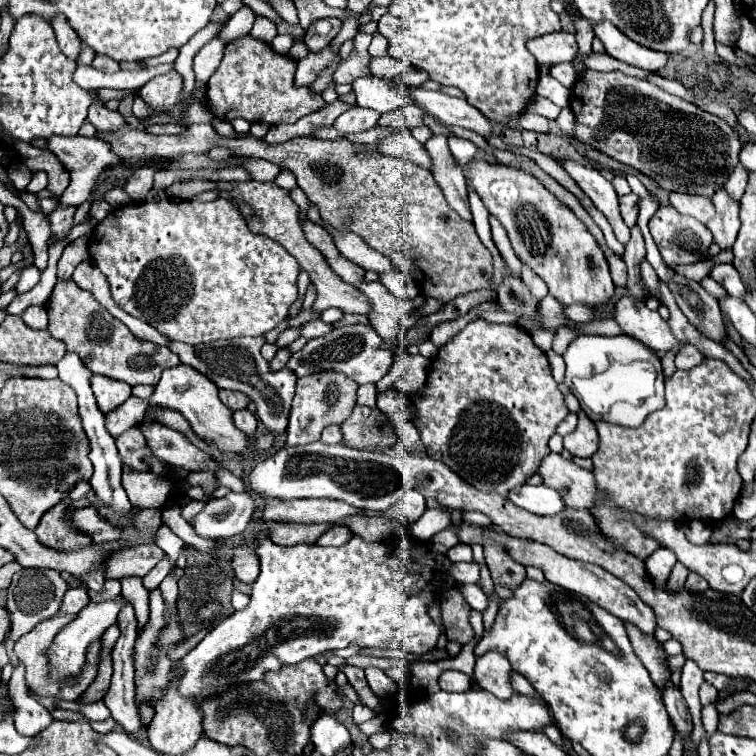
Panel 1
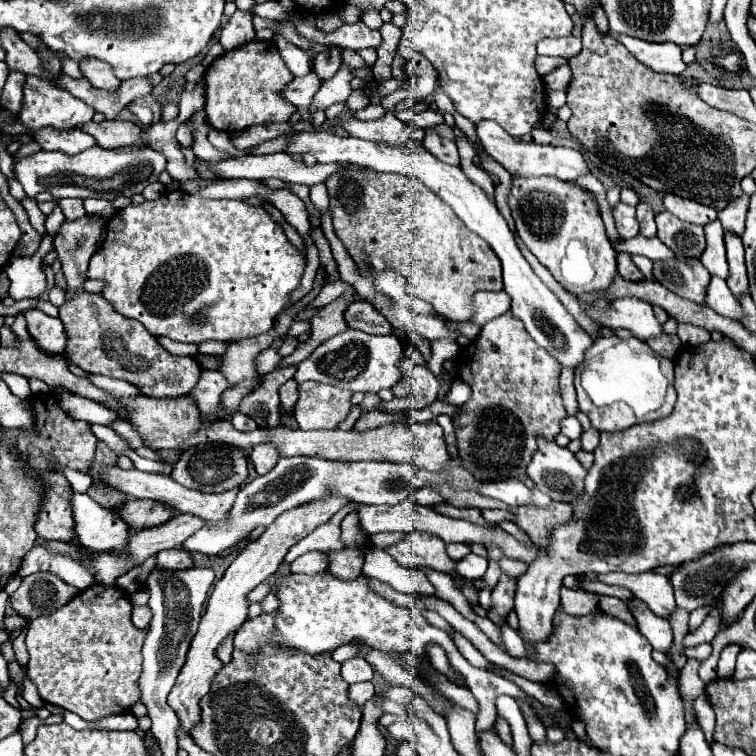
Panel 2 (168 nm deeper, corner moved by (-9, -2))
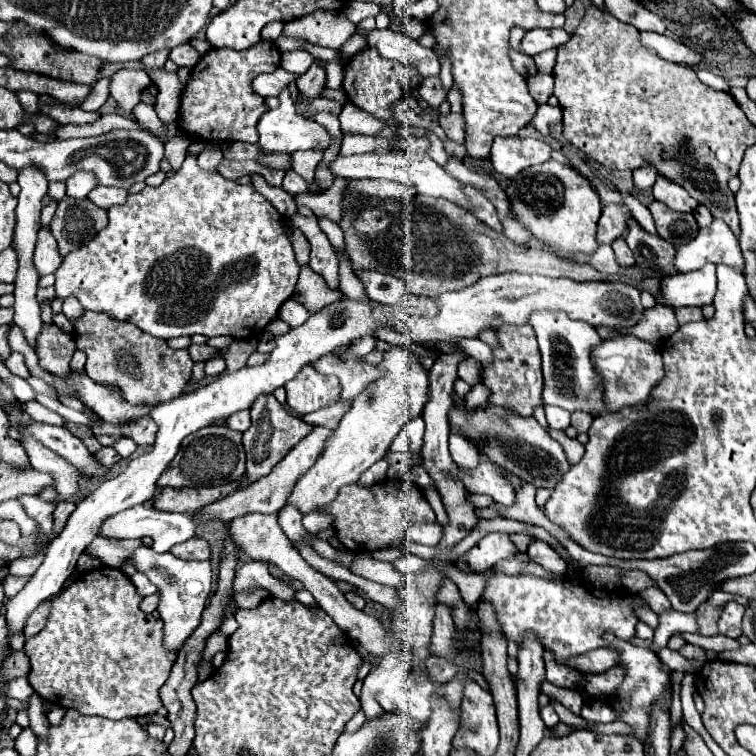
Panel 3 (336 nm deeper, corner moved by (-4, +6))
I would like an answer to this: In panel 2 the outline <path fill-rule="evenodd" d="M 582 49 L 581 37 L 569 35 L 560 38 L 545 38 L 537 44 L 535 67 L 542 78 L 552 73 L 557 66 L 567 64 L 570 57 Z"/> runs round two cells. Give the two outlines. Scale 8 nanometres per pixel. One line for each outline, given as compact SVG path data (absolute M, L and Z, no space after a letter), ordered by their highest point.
M569 35L560 38L545 38L537 44L537 56L552 56L570 59L582 49L581 37Z
M537 56L535 61L535 67L539 75L543 78L549 73L552 73L552 71L554 71L557 66L567 64L568 62L569 59L562 57Z

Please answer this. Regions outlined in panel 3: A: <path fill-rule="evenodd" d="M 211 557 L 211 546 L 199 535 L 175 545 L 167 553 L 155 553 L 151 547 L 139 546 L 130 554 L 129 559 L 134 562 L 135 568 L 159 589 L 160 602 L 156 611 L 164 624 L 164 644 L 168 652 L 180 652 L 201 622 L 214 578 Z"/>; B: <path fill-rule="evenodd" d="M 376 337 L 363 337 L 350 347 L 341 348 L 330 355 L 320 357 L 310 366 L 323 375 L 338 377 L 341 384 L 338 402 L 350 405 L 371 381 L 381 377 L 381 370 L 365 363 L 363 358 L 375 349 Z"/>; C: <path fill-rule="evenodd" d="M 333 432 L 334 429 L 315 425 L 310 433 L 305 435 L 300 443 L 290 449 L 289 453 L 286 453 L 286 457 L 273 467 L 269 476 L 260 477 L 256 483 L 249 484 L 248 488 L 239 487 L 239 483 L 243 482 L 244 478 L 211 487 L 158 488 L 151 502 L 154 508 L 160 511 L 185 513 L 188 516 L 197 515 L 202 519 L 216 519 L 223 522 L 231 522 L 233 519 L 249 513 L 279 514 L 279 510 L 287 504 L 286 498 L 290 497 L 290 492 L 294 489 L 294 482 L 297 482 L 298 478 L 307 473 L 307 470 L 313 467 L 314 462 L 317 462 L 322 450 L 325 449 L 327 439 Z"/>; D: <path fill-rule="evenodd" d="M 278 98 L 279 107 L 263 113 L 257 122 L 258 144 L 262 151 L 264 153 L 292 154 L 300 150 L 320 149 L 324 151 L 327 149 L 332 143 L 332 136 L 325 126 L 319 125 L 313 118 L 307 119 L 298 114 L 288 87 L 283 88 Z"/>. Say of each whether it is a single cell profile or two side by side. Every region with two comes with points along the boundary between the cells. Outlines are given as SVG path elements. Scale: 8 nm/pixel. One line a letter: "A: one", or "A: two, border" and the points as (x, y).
A: two, border (170, 551), (174, 556), (183, 559), (209, 560)
B: one
C: two, border (239, 487), (226, 496), (210, 502), (201, 508), (197, 514)
D: one

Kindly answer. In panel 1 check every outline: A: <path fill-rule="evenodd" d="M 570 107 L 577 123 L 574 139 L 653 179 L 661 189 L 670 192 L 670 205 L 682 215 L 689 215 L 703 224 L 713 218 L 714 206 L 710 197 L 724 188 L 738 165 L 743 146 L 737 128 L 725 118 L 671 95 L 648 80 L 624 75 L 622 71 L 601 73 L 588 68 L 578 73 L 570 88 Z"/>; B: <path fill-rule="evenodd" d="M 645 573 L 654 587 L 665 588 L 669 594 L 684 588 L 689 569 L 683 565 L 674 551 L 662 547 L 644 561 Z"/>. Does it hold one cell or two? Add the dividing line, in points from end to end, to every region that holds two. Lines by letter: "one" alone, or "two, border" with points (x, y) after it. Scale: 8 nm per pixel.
A: two, border (670, 192), (701, 194), (709, 197)
B: two, border (678, 560), (670, 570), (665, 587)

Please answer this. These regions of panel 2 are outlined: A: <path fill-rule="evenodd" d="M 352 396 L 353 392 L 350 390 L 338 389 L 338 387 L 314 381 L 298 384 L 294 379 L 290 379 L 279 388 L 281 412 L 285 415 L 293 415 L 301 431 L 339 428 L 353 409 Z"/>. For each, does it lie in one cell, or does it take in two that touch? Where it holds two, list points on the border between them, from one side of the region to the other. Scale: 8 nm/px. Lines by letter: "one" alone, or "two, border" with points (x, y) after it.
A: two, border (299, 384), (297, 387), (297, 400), (293, 406), (293, 414)

